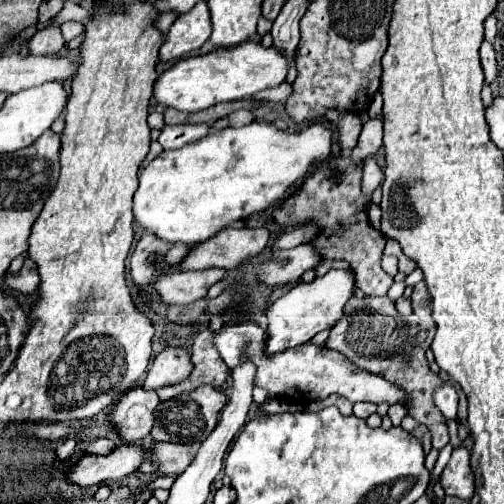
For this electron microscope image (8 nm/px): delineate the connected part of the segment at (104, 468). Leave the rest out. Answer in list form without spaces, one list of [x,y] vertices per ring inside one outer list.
[[[120,445],[110,455],[84,455],[70,471],[70,481],[90,487],[108,479],[120,479],[134,473],[150,453],[140,445]]]

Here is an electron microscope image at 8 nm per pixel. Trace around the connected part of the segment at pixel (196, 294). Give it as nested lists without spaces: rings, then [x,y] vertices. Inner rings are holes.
[[[204,269],[204,271],[178,271],[162,275],[154,283],[156,293],[170,305],[190,305],[206,297],[208,289],[228,275],[226,269]]]

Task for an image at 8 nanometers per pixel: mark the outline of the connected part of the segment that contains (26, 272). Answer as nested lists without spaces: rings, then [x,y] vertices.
[[[26,259],[20,273],[14,277],[6,277],[6,285],[14,291],[20,291],[24,295],[32,295],[38,289],[40,277],[38,277],[38,269],[34,265],[32,259]]]

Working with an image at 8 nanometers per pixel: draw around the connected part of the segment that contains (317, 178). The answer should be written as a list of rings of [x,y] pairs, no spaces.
[[[348,157],[330,159],[328,163],[316,167],[310,177],[302,183],[302,187],[284,201],[280,209],[272,213],[272,217],[286,227],[300,225],[306,221],[316,221],[320,227],[318,237],[312,245],[318,247],[322,259],[346,259],[350,267],[356,271],[356,285],[364,291],[364,295],[378,297],[386,295],[388,287],[392,285],[392,277],[380,267],[380,257],[386,245],[386,237],[372,229],[366,215],[366,205],[370,197],[360,191],[360,173],[362,161],[354,165]]]

